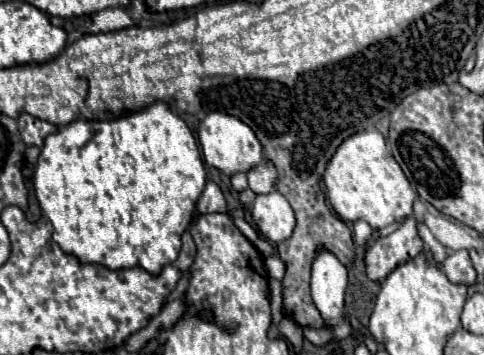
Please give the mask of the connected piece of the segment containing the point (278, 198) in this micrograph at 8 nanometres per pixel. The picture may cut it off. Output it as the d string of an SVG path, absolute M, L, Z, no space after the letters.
M278 191L256 195L252 207L252 221L258 227L260 235L264 235L268 241L274 243L288 239L296 225L290 203Z

